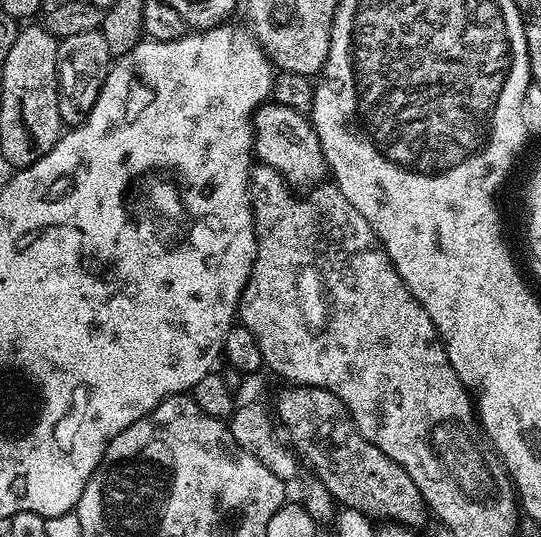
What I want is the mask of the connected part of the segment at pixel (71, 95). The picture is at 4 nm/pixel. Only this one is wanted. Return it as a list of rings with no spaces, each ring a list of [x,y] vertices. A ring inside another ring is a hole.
[[[99,30],[77,33],[59,40],[56,48],[56,80],[60,86],[58,113],[61,124],[73,128],[86,121],[90,109],[94,109],[94,101],[98,101],[98,93],[113,62],[110,45],[106,45],[106,37]]]

